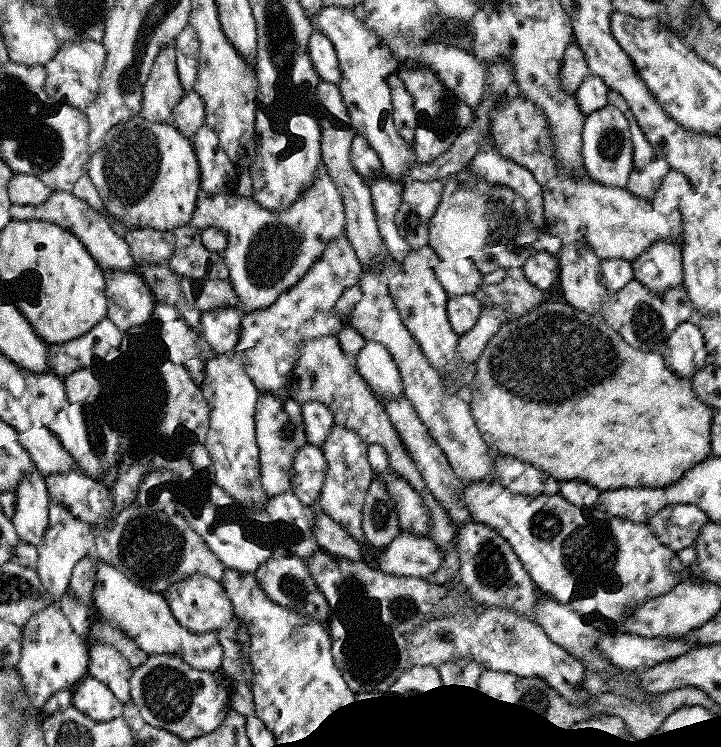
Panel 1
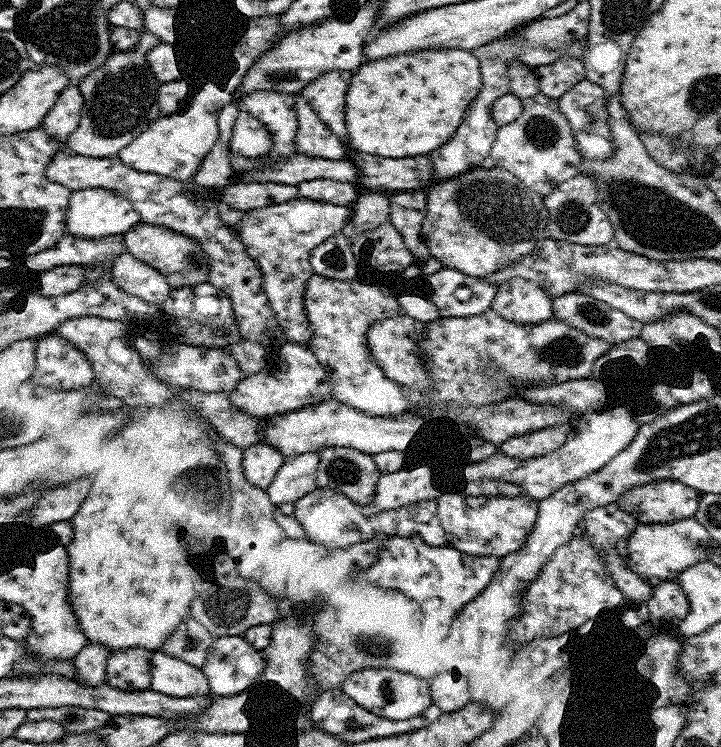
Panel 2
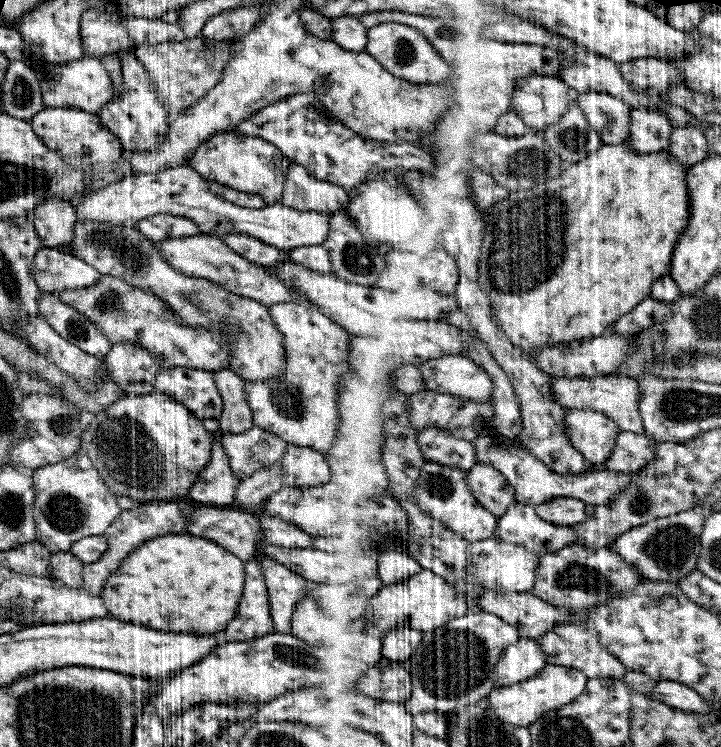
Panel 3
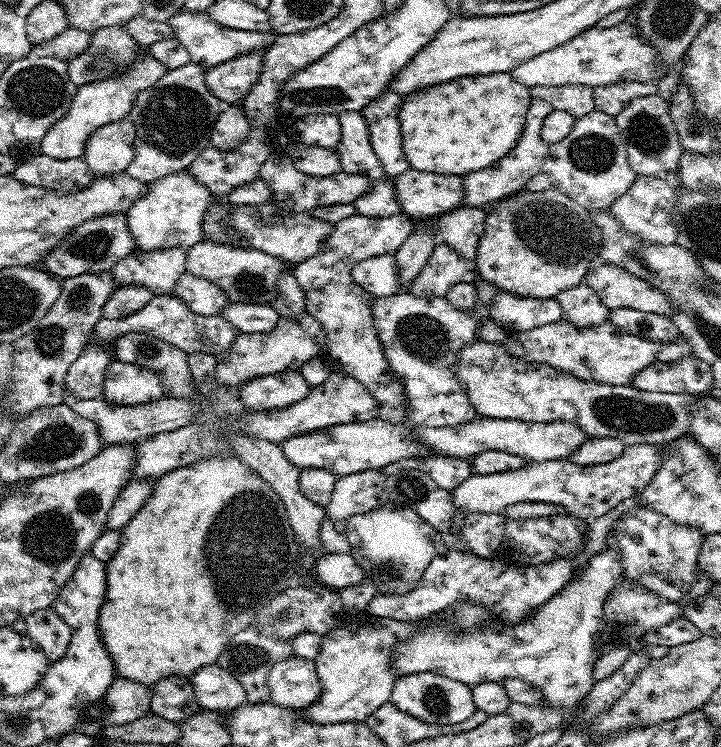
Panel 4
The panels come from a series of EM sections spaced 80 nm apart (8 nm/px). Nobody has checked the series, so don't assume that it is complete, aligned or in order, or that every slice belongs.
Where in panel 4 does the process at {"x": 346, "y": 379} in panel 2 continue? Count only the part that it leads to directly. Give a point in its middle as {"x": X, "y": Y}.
{"x": 421, "y": 338}

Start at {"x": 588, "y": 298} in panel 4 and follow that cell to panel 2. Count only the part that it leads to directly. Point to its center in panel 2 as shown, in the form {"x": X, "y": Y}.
{"x": 519, "y": 300}

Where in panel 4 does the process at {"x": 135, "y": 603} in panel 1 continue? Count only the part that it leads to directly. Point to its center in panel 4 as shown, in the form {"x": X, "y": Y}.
{"x": 96, "y": 105}

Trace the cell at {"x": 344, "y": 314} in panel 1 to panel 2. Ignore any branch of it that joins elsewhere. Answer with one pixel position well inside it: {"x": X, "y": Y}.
{"x": 280, "y": 239}

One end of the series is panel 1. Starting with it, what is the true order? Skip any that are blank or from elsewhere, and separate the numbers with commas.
1, 4, 3, 2

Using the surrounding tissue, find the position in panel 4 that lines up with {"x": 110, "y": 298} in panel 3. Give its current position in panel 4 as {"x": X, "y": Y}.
{"x": 623, "y": 368}

